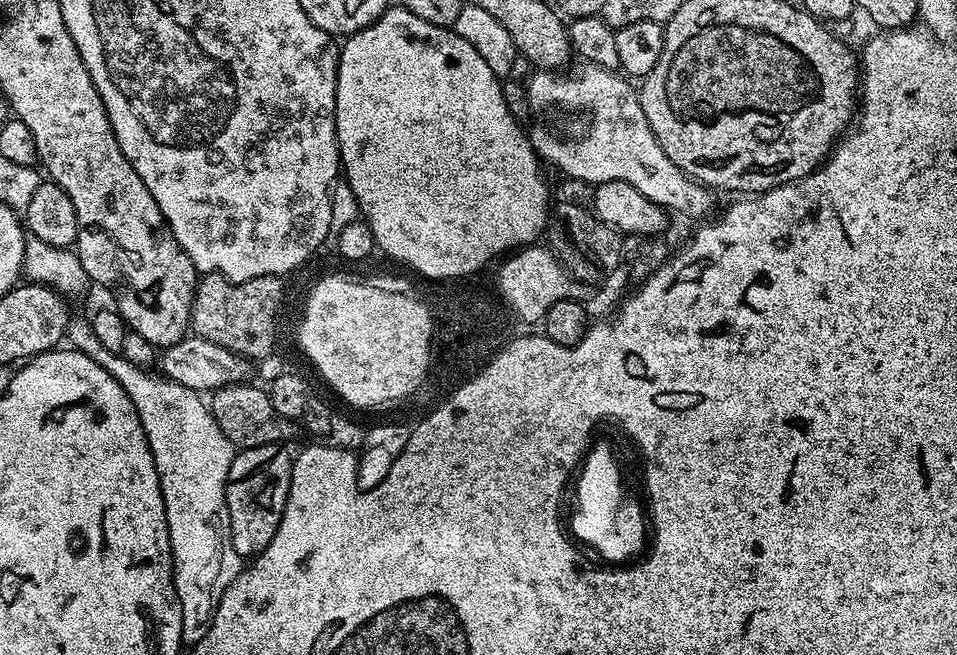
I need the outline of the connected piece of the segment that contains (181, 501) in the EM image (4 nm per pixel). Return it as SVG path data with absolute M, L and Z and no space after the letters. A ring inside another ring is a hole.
M100 352L98 366L102 366L102 370L106 370L106 374L114 378L114 382L124 387L130 402L134 402L134 410L138 410L138 418L154 454L154 466L160 479L172 547L172 580L176 583L176 593L180 599L184 630L188 634L203 633L216 610L216 604L232 584L232 579L238 575L242 564L241 557L232 548L230 518L224 493L237 449L232 447L230 438L222 434L218 422L212 417L211 407L205 401L204 404L200 401L203 400L201 393L176 384L155 371L134 366L134 362L126 362L126 358L118 352Z

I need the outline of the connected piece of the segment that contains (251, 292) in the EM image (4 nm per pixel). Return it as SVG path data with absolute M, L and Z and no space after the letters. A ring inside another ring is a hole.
M216 272L201 275L192 293L191 331L248 362L270 355L276 344L276 315L284 300L284 283L278 276L233 282Z

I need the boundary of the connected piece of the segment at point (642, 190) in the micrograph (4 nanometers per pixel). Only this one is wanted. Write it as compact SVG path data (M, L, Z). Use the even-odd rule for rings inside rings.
M580 66L573 76L560 76L564 74L552 70L536 70L533 73L528 80L528 116L532 119L532 125L527 125L526 131L532 149L547 167L549 164L562 175L581 180L587 186L615 180L630 182L638 194L672 214L681 212L684 216L704 216L715 206L713 189L692 180L678 170L670 158L666 158L666 150L658 146L658 138L654 138L654 130L650 130L646 122L637 89L631 88L628 85L631 83L623 75L591 66Z

